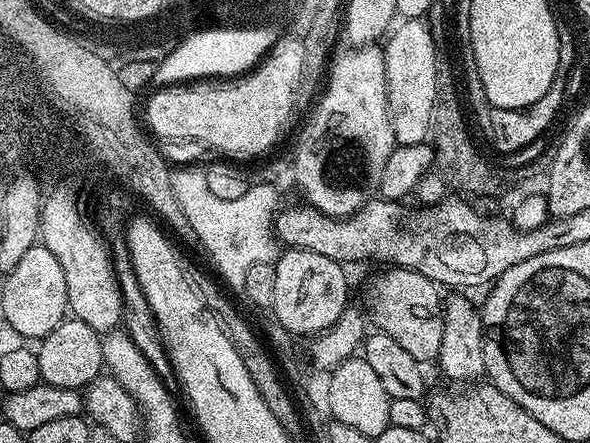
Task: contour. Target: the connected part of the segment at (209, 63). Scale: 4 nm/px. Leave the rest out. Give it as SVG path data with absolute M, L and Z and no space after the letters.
M265 31L197 35L196 38L189 39L188 43L161 67L161 72L155 79L161 85L180 85L186 81L201 81L206 77L236 77L256 67L272 47L269 34L265 35Z

